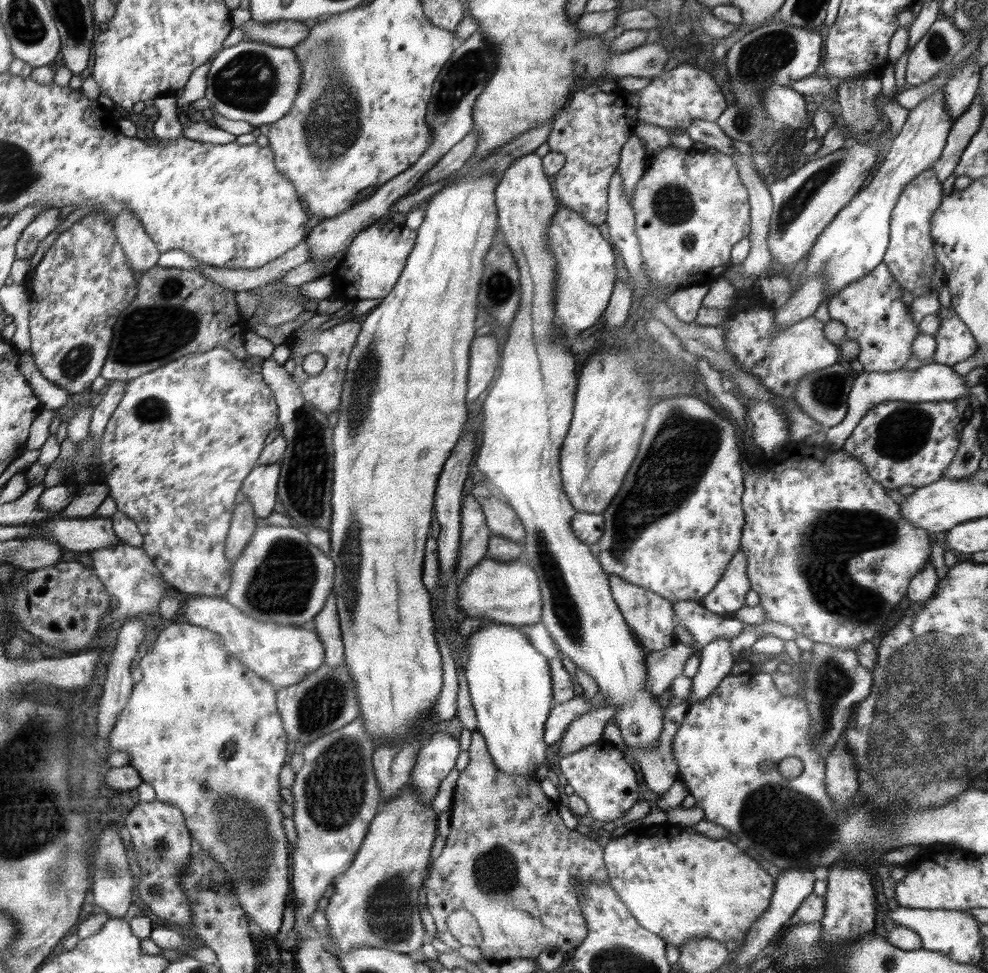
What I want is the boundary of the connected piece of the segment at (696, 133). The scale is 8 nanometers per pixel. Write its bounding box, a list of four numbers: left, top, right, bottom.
[684,119,736,156]

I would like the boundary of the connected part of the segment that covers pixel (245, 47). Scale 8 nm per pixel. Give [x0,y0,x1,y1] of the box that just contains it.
[206,41,300,128]

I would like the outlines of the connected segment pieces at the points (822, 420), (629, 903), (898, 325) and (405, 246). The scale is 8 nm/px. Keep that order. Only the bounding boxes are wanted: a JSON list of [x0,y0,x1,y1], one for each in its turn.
[[792,363,856,427],[603,822,775,947],[828,262,920,373],[332,219,417,301]]

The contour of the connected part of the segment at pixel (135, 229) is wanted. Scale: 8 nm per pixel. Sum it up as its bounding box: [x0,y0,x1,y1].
[112,210,160,272]

